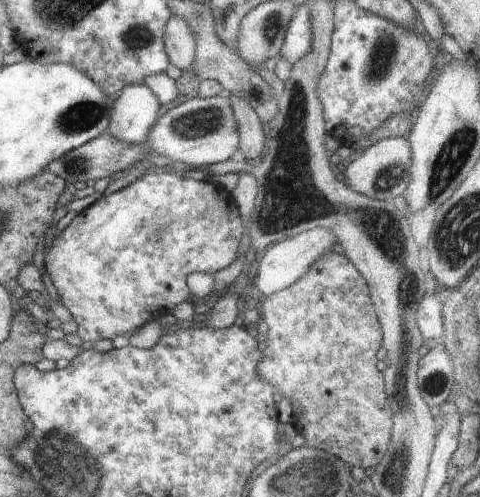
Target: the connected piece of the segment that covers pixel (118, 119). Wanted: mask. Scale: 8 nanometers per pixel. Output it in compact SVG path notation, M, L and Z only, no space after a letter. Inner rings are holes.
M146 85L124 87L110 107L110 123L106 133L132 147L140 145L146 141L148 131L159 119L160 107L158 99Z

